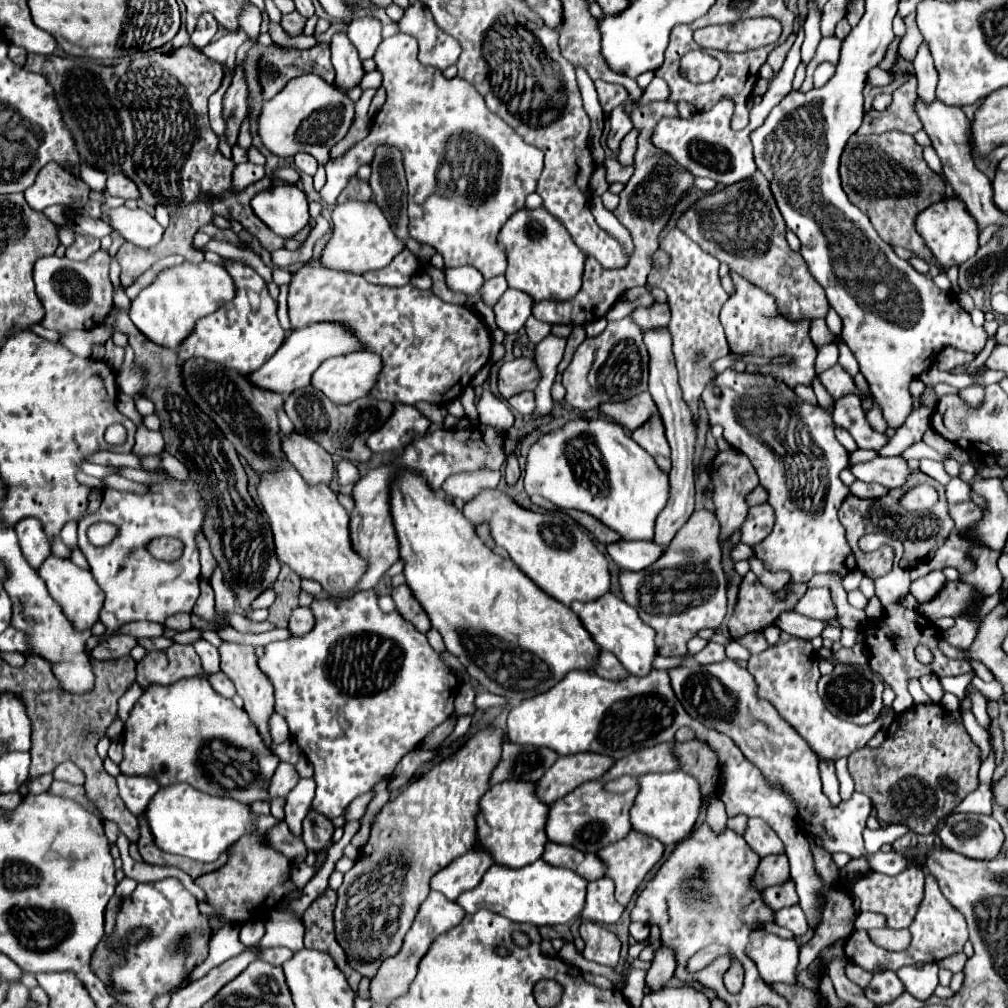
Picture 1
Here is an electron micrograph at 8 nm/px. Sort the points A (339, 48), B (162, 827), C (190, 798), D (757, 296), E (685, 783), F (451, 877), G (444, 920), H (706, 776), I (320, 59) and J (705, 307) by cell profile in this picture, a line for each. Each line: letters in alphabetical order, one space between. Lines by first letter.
A
B C
D
E
F
G
H
I
J

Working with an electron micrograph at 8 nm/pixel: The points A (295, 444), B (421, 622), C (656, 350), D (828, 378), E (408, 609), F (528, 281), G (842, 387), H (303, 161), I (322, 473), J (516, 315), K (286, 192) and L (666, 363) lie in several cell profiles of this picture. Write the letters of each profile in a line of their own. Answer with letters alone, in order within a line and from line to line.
A I
B E
C L
D G
F
H
J
K

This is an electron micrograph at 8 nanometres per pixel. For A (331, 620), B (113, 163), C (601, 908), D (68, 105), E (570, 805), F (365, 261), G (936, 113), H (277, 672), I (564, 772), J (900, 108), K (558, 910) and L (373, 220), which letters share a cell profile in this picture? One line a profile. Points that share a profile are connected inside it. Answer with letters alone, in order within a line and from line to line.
A H
B D
C
E
F L
G
I
J
K

